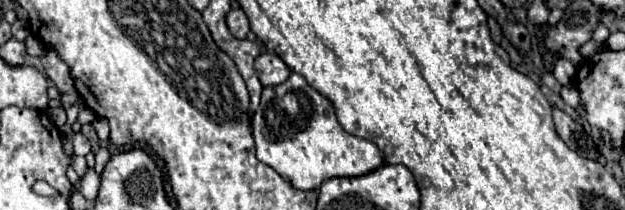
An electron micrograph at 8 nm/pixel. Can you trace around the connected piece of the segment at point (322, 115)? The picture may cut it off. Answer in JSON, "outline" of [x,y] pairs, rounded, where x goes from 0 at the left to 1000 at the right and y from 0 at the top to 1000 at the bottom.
{"outline":[[[466,352],[446,410],[421,419],[418,495],[402,571],[411,752],[434,790],[472,905],[510,905],[526,848],[584,838],[616,781],[616,733],[594,676],[555,638],[526,467],[491,400],[482,352]]]}

